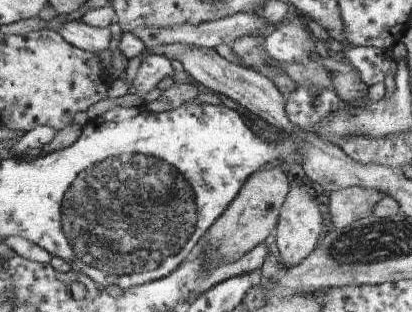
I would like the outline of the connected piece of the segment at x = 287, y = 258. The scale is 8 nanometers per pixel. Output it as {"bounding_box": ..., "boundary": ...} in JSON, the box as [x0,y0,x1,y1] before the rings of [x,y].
{"bounding_box":[275,185,323,268],"boundary":[[[305,185],[294,186],[292,192],[288,193],[288,200],[284,201],[280,224],[275,234],[275,248],[280,253],[283,265],[292,268],[303,262],[315,250],[321,232],[323,232],[323,216],[319,210],[319,202],[305,190]]]}

